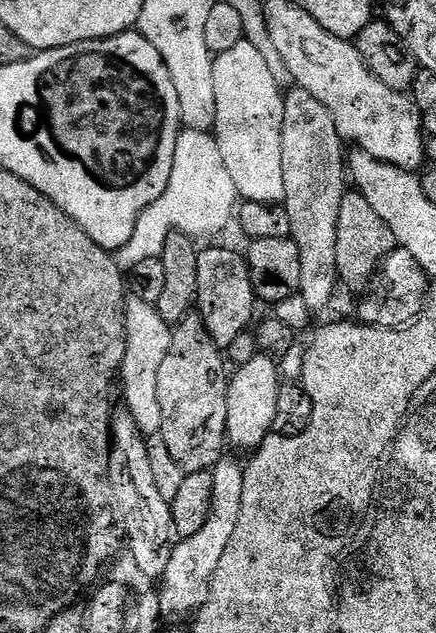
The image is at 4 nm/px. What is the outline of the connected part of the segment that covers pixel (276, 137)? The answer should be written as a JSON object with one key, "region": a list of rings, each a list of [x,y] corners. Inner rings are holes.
{"region":[[[242,39],[232,50],[214,56],[214,105],[216,118],[212,135],[220,146],[224,166],[235,183],[242,200],[264,202],[265,204],[281,203],[284,196],[283,150],[281,131],[284,130],[284,92],[272,78],[264,54],[256,50],[246,39]]]}

